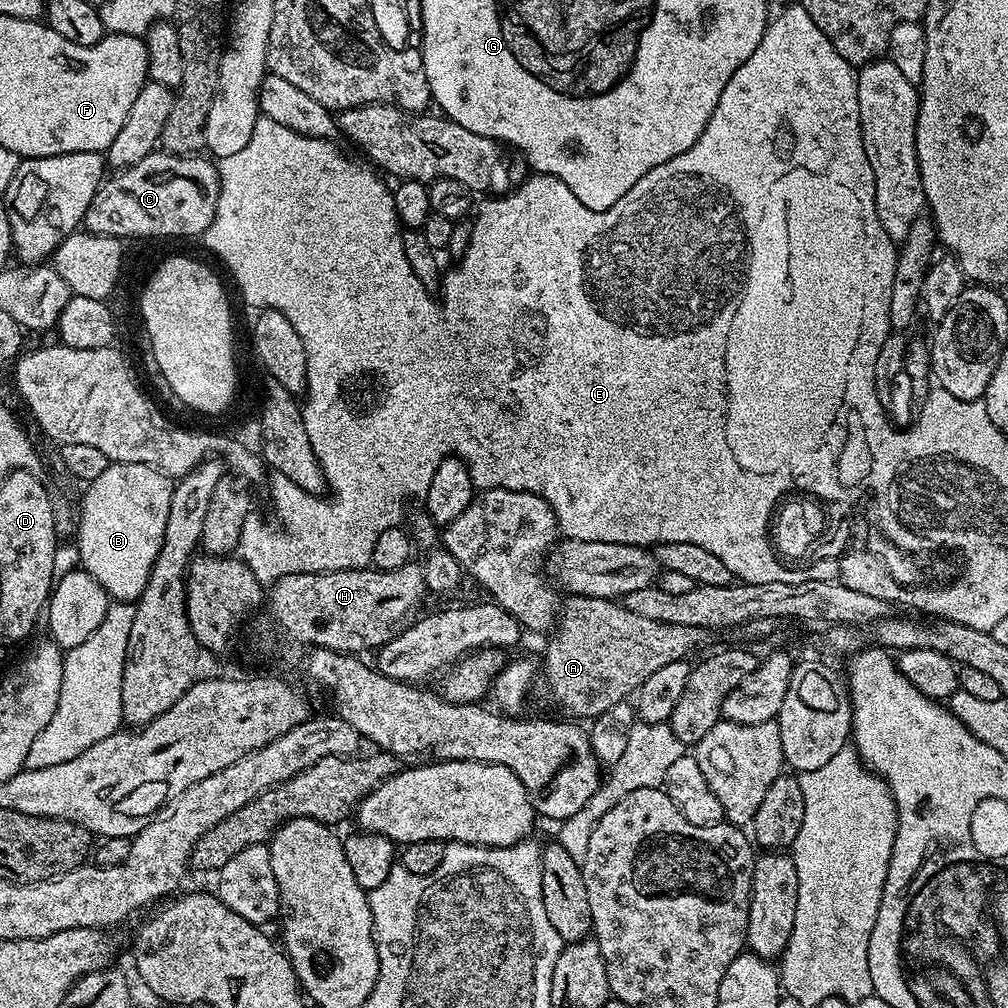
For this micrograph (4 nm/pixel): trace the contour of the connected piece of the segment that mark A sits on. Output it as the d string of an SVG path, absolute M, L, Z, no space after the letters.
M575 594L567 597L569 600L563 601L562 607L558 612L558 623L555 625L554 631L551 633L552 641L548 644L548 649L544 652L544 664L542 660L542 680L548 683L548 692L552 695L552 700L564 712L569 712L569 717L580 718L576 716L589 716L595 718L603 714L604 711L609 710L610 706L615 703L622 703L627 701L629 697L637 692L642 686L642 682L646 682L646 678L650 678L650 674L654 674L654 670L662 670L662 666L670 666L670 662L678 662L685 658L691 657L691 652L703 642L707 636L710 636L709 629L699 628L698 626L684 626L662 624L654 621L652 618L642 617L639 614L634 614L633 611L624 607L623 603L616 600L603 600L602 598L594 598L593 596L577 596Z

